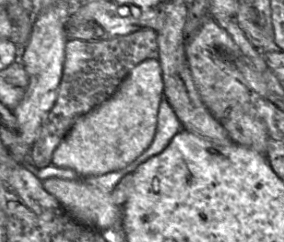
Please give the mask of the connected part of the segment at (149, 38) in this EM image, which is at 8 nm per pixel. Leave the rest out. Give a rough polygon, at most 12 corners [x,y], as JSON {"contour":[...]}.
{"contour":[[151,29],[68,40],[55,103],[31,149],[38,170],[75,121],[131,70],[159,60]]}

